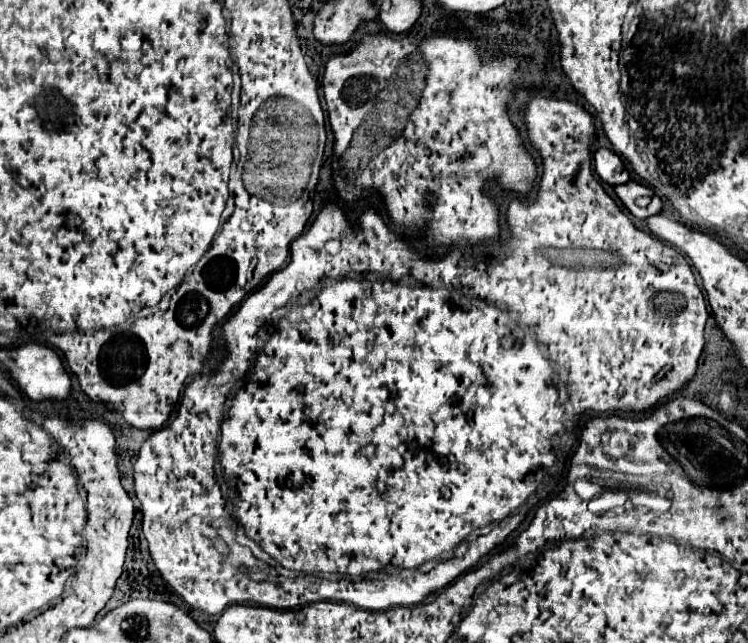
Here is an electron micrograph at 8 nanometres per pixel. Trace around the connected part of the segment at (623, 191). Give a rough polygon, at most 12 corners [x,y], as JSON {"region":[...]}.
{"region":[[637,181],[615,187],[629,213],[639,219],[663,211],[661,197]]}

